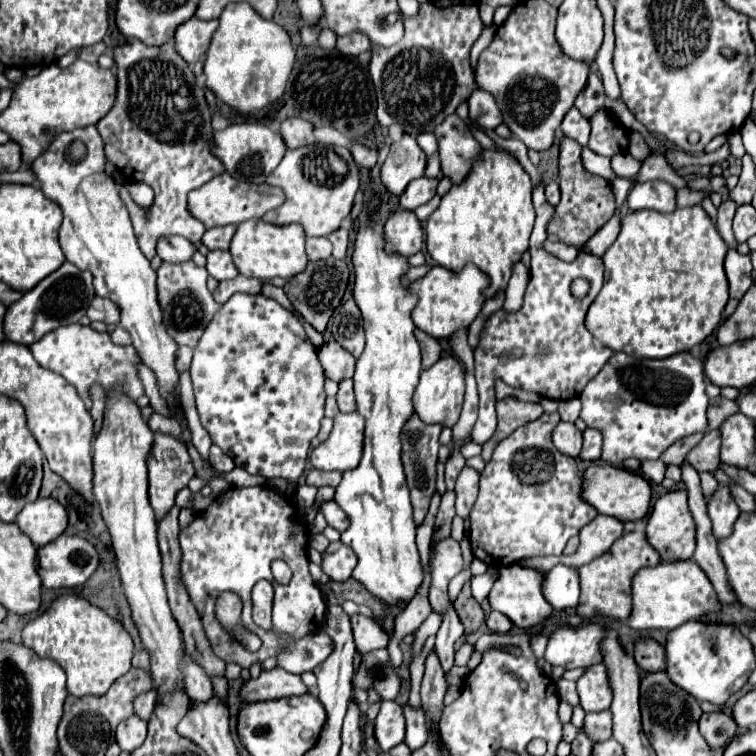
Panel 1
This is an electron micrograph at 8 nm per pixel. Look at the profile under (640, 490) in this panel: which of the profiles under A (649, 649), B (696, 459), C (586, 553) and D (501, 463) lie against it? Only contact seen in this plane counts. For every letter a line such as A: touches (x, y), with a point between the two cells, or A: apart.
A: apart
B: apart
C: touches (612, 517)
D: touches (585, 499)

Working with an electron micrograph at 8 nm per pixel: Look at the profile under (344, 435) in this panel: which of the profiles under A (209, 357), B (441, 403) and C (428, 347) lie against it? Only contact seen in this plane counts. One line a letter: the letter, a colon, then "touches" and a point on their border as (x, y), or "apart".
A: touches (307, 457)
B: apart
C: apart

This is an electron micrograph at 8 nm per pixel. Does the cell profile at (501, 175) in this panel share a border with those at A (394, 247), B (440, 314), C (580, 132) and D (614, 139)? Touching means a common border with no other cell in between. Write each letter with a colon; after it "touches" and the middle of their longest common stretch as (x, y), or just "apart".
A: touches (424, 236)
B: touches (473, 266)
C: apart
D: apart

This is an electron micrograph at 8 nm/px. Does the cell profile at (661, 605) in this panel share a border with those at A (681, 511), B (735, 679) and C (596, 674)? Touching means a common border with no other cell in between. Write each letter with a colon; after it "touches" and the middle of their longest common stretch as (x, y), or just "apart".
A: touches (676, 561)
B: touches (683, 623)
C: apart

